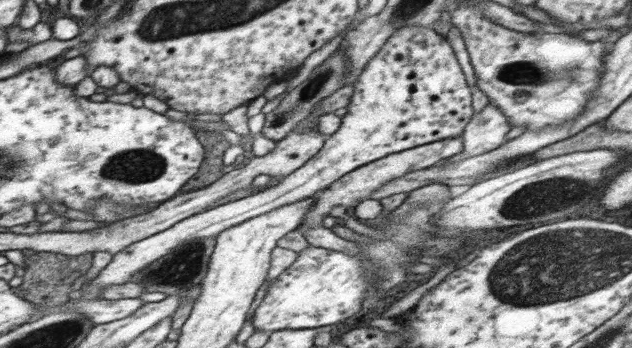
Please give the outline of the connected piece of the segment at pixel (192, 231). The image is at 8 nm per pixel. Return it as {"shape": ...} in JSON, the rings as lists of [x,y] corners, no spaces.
{"shape":[[[405,25],[383,43],[383,47],[377,51],[377,55],[371,58],[370,62],[363,68],[362,74],[354,80],[354,89],[347,113],[341,118],[341,127],[335,134],[328,136],[324,141],[322,149],[313,158],[310,158],[301,168],[283,177],[277,186],[263,188],[258,194],[253,194],[248,198],[241,198],[236,202],[226,203],[222,206],[211,207],[200,213],[189,216],[177,224],[162,230],[159,234],[154,234],[145,240],[129,244],[117,254],[112,256],[111,261],[101,270],[86,288],[86,292],[81,290],[70,302],[89,301],[103,299],[101,289],[109,285],[129,283],[129,278],[147,263],[159,259],[161,256],[171,255],[175,249],[185,243],[194,244],[195,240],[209,238],[213,235],[233,227],[249,218],[265,214],[275,208],[287,206],[293,202],[312,198],[319,190],[325,190],[333,182],[345,176],[348,172],[354,171],[363,165],[379,160],[384,156],[412,149],[429,143],[437,143],[439,140],[460,138],[464,134],[464,129],[471,121],[473,114],[472,92],[467,85],[467,78],[457,61],[455,52],[445,37],[439,35],[432,27],[421,27],[419,25]]]}

